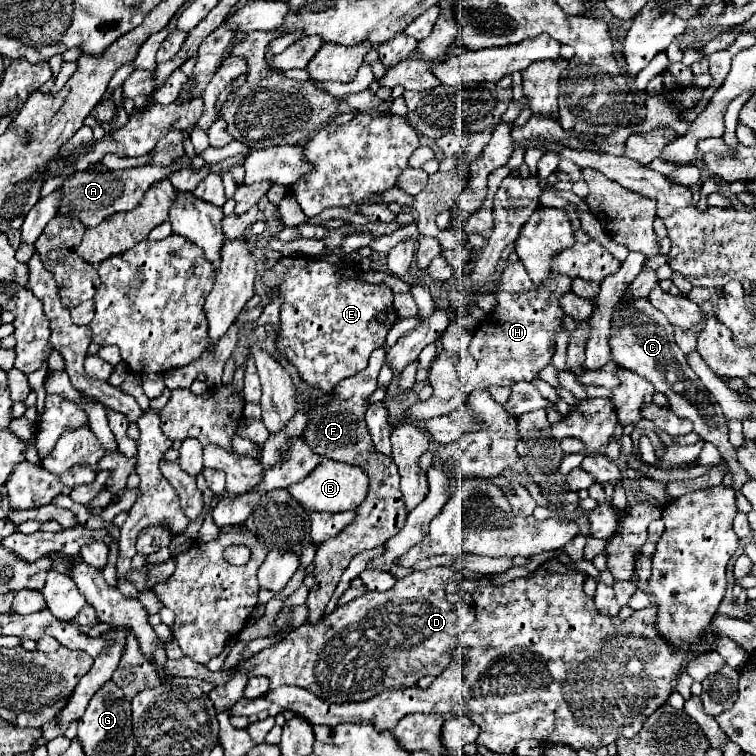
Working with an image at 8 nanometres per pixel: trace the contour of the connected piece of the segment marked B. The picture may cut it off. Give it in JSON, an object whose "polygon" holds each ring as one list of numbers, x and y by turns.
{"polygon":[[322,459,320,465,310,471,306,479,296,483,294,487,288,487,290,495,302,505,302,507,314,507,316,511,354,511,368,495,368,475,356,467,356,465,346,465,330,459]]}

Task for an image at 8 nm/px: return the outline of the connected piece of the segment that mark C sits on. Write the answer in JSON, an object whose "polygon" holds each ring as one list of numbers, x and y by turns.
{"polygon":[[636,299,636,301,630,301,628,305,618,305,616,307,616,311,620,313,622,327,618,329,616,335,610,337,612,361,630,369,630,371,634,371,634,373,638,373,638,375,642,375,642,377,646,377,656,387,656,391,664,393,668,397,670,409,678,417,688,419,694,425,694,433,698,433,704,441,718,447,718,451,722,453,722,457,728,463,728,469,730,469,730,475,732,475,732,487,742,487,742,483,746,483,748,475,746,475,746,471,742,471,742,467,738,467,736,449,728,441,728,427,726,427,726,419,724,419,724,413,722,413,720,405,706,391,706,387,702,385,698,375,690,369,690,365,686,363,684,353,680,351,680,347,676,347,672,325,666,323,662,327,650,315,642,313,640,309,654,309,654,307,648,299]]}

